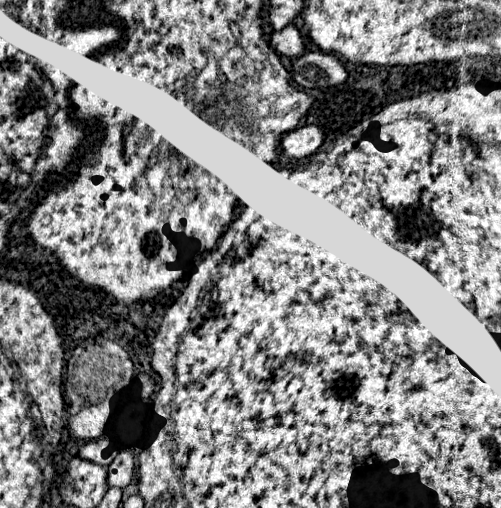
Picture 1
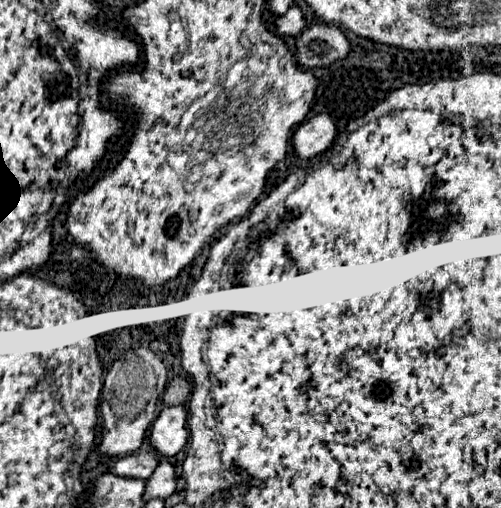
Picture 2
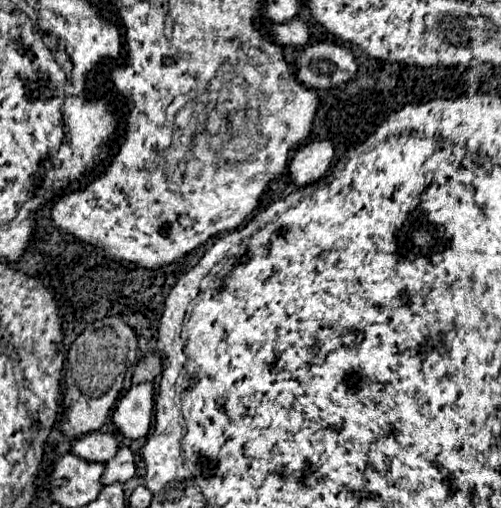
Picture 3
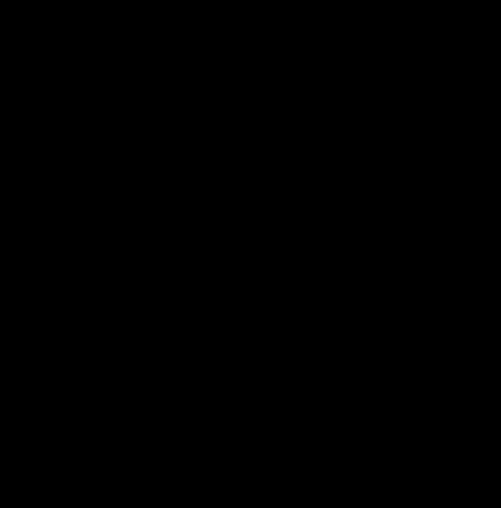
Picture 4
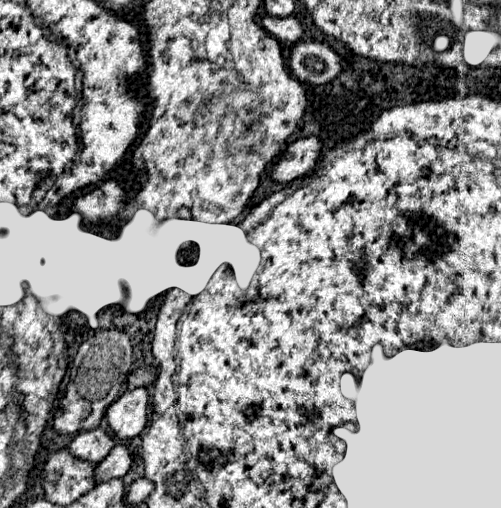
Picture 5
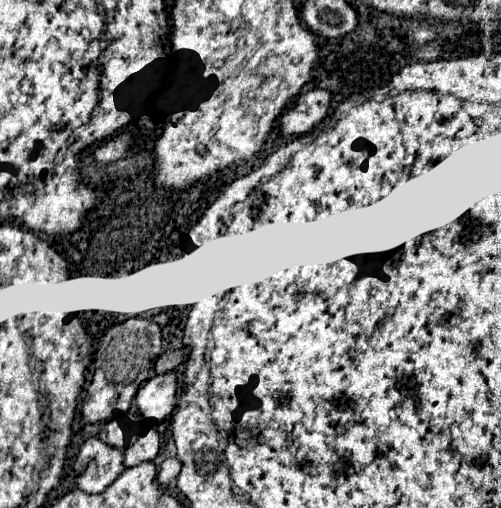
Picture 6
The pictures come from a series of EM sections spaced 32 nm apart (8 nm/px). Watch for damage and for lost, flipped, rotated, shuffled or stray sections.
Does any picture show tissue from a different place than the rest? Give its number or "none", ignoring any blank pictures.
none

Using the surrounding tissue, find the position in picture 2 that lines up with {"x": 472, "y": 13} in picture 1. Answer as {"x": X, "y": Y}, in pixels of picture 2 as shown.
{"x": 471, "y": 3}

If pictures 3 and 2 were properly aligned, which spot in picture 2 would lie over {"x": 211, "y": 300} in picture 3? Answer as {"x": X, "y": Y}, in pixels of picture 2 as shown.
{"x": 225, "y": 325}

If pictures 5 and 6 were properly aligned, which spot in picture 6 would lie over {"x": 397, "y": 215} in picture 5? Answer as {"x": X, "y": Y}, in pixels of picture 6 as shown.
{"x": 416, "y": 158}

